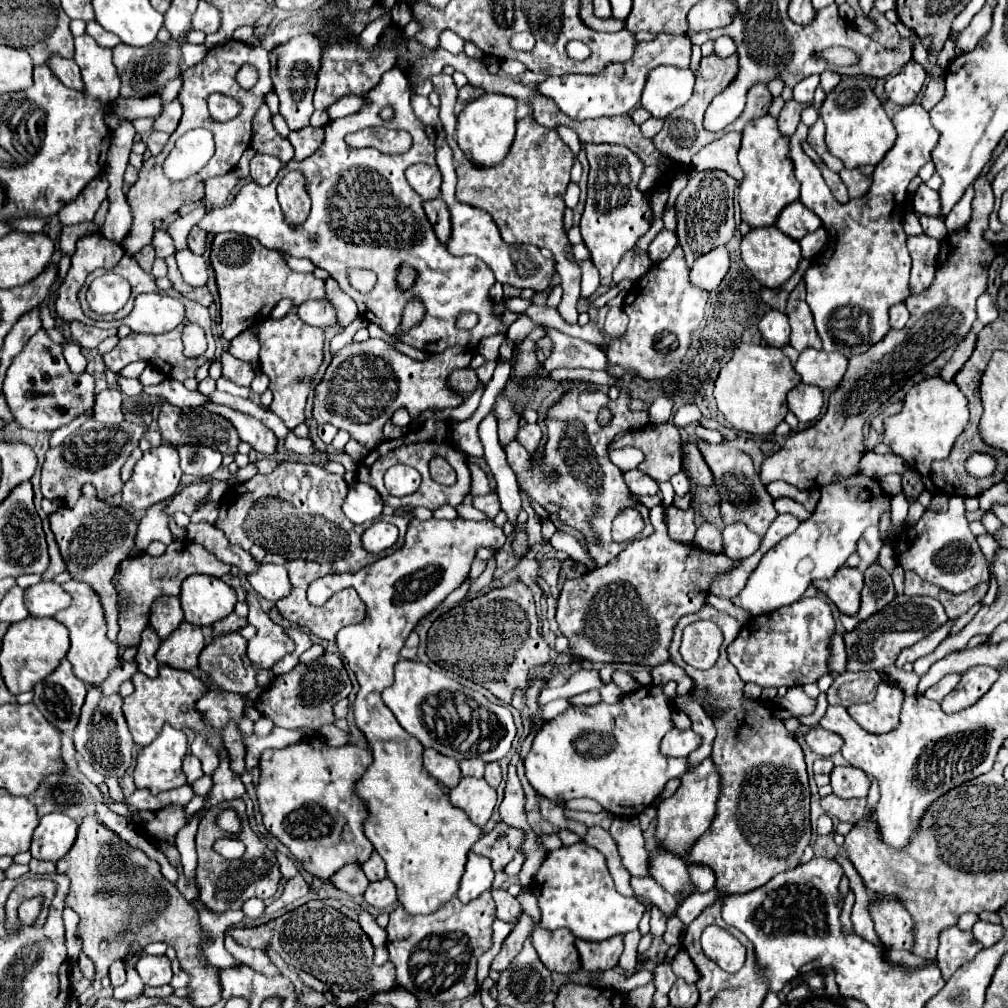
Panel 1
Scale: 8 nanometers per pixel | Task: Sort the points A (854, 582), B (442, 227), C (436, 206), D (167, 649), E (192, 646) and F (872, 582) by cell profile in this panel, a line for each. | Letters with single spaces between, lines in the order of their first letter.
A
B C
D E
F

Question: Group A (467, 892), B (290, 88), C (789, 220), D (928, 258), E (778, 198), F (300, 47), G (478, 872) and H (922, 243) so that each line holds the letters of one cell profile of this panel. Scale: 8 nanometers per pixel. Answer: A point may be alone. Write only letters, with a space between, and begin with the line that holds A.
A G
B F
C
D H
E

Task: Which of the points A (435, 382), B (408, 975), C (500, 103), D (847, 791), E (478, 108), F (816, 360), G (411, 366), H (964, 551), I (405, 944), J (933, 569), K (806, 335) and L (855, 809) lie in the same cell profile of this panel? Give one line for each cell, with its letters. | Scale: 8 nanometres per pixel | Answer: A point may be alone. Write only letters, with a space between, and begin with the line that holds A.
A G
B I
C E
D
F
H J
K
L

